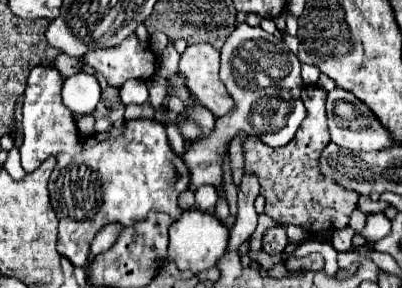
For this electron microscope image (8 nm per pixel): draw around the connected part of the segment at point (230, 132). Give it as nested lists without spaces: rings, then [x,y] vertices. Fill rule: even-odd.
[[[239,23],[235,31],[227,37],[221,49],[221,81],[225,83],[231,97],[235,97],[235,111],[219,117],[215,123],[215,131],[185,149],[183,161],[191,171],[189,189],[195,191],[203,185],[215,185],[219,191],[217,201],[217,219],[229,217],[227,199],[221,195],[221,159],[227,151],[227,145],[237,131],[245,131],[247,135],[257,135],[269,147],[281,147],[289,143],[305,119],[305,107],[301,101],[301,63],[291,55],[281,35],[271,35],[261,27],[249,27],[247,23]],[[281,55],[283,67],[281,67]]]

